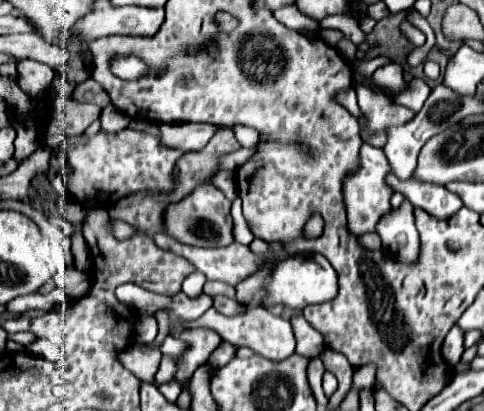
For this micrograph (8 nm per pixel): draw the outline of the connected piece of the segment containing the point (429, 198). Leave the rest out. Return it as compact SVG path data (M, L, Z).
M391 175L391 185L395 191L403 193L415 207L421 207L429 215L443 219L455 215L463 203L459 201L459 195L449 193L449 189L441 185L431 185L431 183L417 183L415 179L399 179Z

